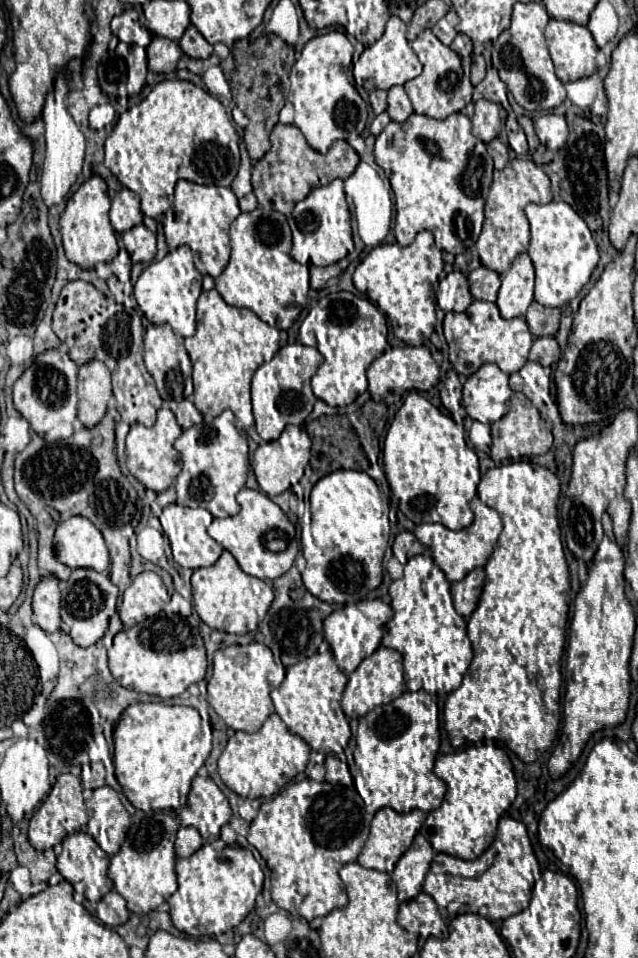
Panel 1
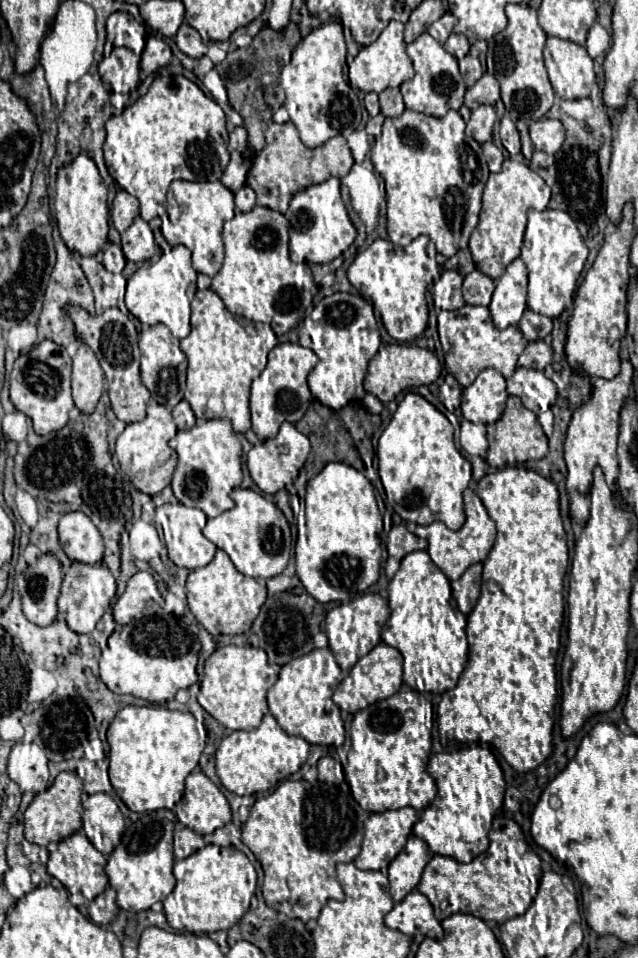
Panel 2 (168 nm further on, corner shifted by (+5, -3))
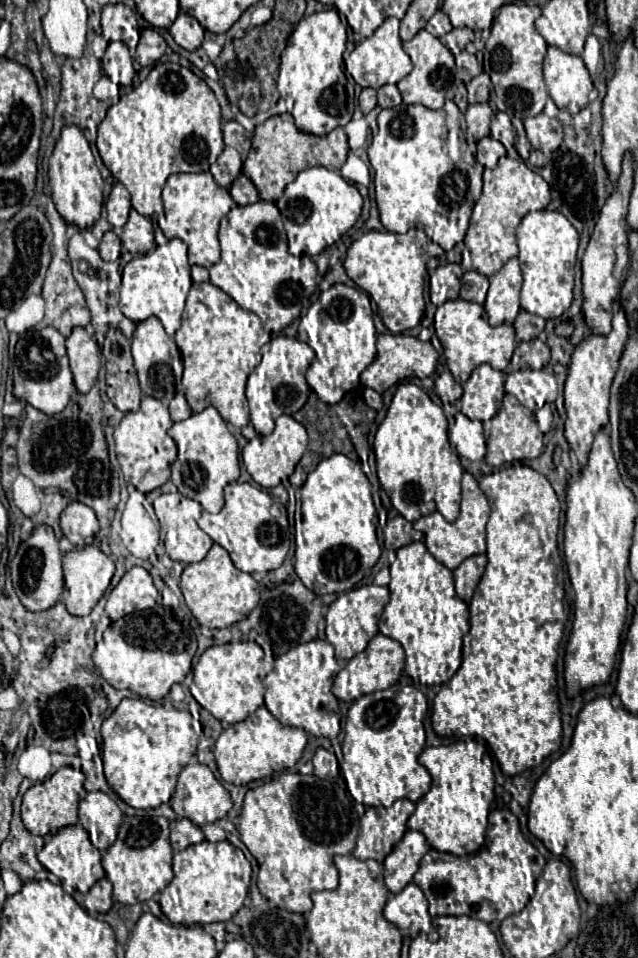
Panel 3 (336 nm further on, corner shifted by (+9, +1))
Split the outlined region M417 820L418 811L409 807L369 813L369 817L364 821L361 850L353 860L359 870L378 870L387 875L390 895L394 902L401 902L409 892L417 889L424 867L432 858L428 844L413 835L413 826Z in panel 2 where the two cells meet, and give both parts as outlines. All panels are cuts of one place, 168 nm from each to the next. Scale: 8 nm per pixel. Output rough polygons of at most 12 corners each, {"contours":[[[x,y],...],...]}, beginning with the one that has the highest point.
{"contours":[[[414,808],[369,813],[359,870],[389,871],[419,820]],[[408,837],[386,873],[392,901],[417,889],[431,858],[422,838]]]}

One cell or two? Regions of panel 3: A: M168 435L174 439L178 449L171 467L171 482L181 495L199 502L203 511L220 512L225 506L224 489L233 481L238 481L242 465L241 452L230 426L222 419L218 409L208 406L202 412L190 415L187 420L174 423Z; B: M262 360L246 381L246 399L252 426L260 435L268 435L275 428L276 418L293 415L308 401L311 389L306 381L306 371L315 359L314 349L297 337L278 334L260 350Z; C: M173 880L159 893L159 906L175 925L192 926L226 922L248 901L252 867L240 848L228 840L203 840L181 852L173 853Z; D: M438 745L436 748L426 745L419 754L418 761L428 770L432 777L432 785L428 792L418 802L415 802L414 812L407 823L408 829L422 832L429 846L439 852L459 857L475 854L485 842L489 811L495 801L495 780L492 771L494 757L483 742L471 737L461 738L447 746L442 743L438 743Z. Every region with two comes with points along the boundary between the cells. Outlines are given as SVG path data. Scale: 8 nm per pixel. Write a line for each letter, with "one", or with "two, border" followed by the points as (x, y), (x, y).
A: one
B: one
C: one
D: one

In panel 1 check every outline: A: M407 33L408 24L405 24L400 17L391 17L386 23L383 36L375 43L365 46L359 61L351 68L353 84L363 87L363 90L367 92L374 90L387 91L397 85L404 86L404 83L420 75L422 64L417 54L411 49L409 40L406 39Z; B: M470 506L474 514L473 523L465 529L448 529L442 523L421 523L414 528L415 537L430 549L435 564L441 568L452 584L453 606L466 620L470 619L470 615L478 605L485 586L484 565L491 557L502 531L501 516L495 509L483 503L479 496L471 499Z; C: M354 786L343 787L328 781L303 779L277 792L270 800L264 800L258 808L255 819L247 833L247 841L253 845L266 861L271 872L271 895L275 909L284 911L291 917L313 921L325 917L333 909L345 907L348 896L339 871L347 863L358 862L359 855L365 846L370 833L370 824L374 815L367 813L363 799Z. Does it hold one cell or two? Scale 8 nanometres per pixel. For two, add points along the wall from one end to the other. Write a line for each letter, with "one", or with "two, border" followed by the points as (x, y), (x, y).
A: one
B: two, border (483, 568), (477, 566), (463, 578), (451, 583)
C: one

